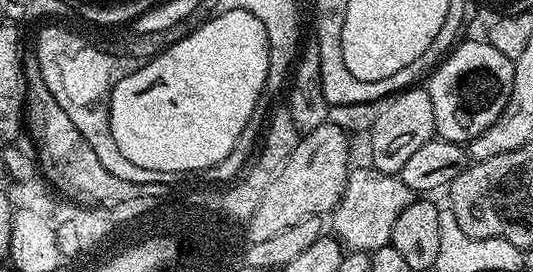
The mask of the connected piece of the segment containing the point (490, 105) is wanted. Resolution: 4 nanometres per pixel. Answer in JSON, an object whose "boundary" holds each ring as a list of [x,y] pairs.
{"boundary":[[[487,40],[463,42],[432,71],[426,89],[430,104],[434,104],[436,137],[467,144],[482,136],[486,128],[498,120],[502,108],[506,108],[514,86],[516,64],[513,59],[502,56],[502,52],[498,52],[498,48],[491,46]]]}

